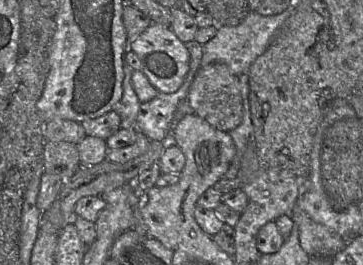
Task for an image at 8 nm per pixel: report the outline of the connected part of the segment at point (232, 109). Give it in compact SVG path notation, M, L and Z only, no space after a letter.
M211 63L200 66L190 81L185 98L192 114L203 118L218 130L229 132L242 120L243 103L239 80L225 64Z

